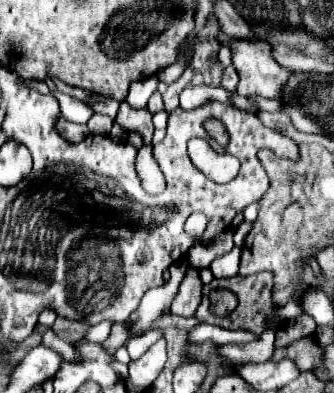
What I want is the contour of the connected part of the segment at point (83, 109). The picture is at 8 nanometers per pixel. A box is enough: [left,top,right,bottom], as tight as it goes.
[45,76,94,124]

